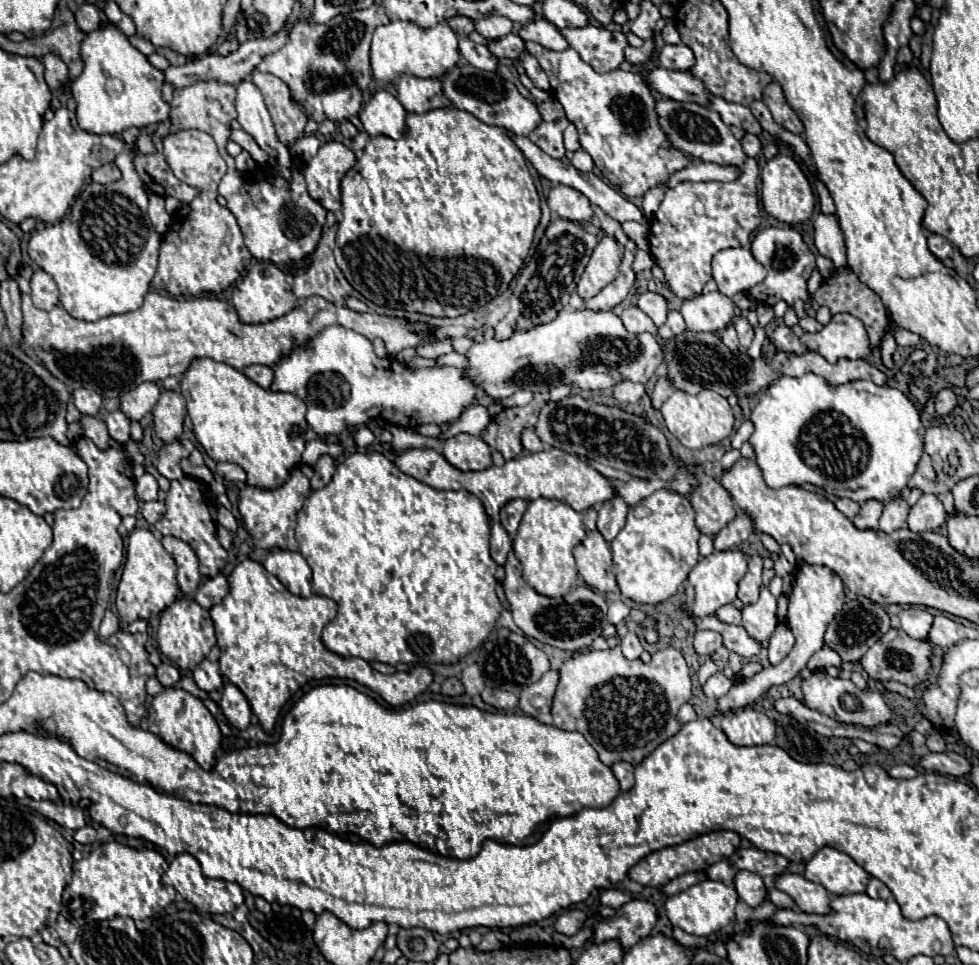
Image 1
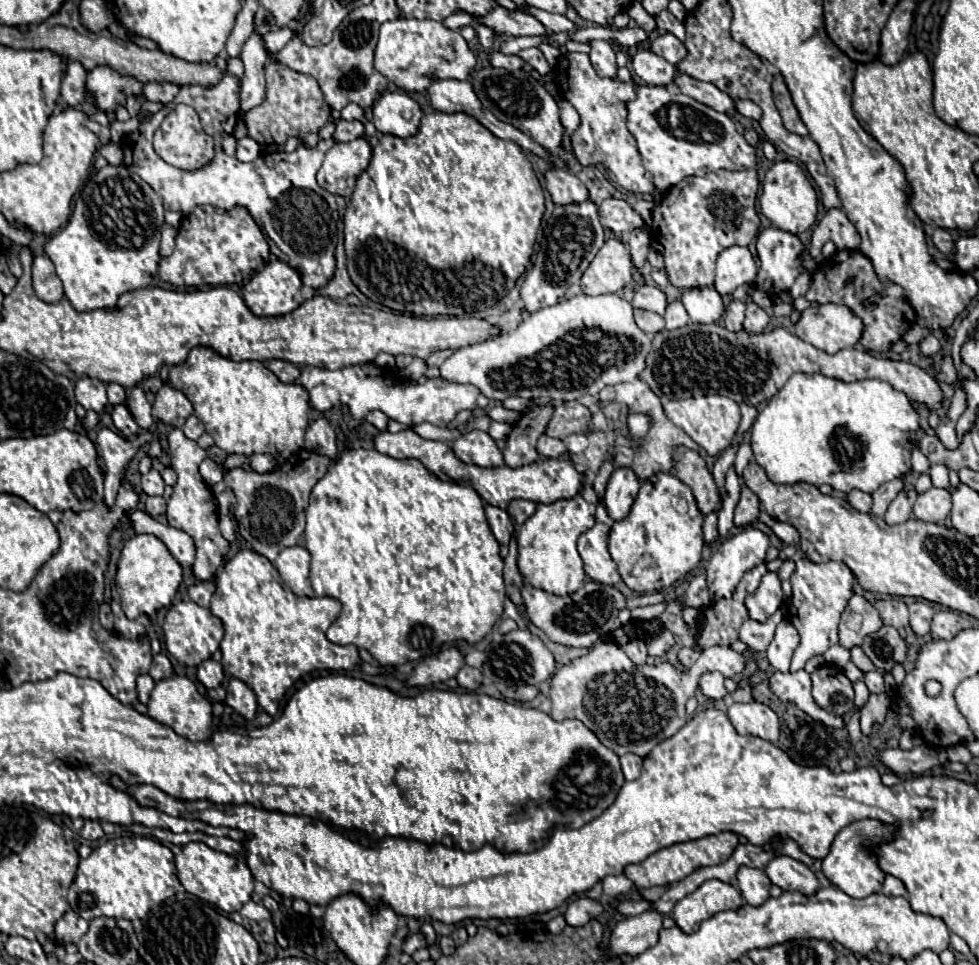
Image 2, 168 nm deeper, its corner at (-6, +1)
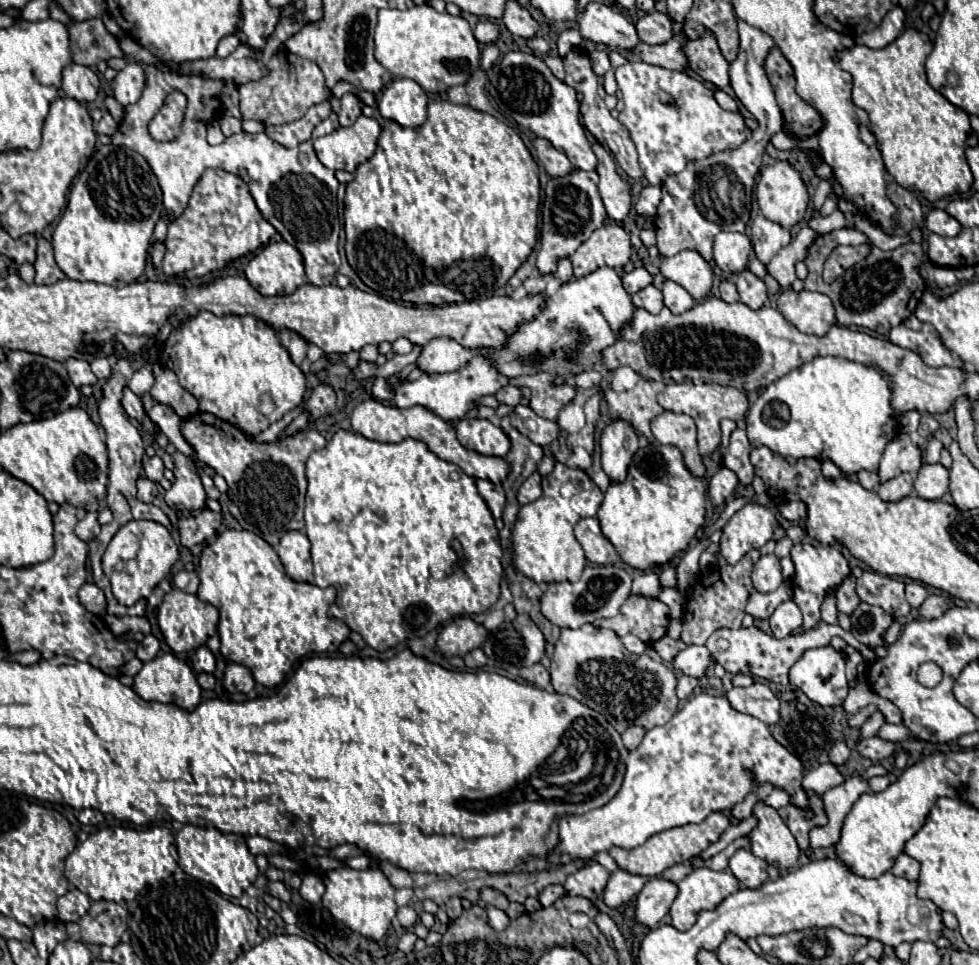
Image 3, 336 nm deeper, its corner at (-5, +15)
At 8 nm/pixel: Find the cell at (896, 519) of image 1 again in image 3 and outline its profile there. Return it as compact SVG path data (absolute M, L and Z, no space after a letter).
M901 474L897 478L881 482L877 494L885 502L897 502L897 500L909 496L911 490L913 490L913 476L911 474Z

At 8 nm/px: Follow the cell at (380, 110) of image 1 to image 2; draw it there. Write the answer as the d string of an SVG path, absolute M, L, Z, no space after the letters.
M384 92L372 106L372 122L378 132L408 138L418 130L420 106L402 92Z

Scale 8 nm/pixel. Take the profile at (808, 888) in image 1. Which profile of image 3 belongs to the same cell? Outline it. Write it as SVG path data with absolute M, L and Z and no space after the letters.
M757 802L753 806L753 816L757 818L757 826L747 834L751 854L777 868L793 868L799 858L799 846L779 812L765 802Z

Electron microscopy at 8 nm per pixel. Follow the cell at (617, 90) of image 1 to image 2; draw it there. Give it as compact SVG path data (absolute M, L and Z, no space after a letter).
M566 52L560 58L560 80L556 80L564 98L578 110L580 126L572 136L576 158L582 166L602 164L628 192L634 194L654 194L646 170L642 170L642 158L638 146L634 146L634 134L626 130L626 102L634 98L634 80L620 82L618 78L602 78L592 68L588 54Z

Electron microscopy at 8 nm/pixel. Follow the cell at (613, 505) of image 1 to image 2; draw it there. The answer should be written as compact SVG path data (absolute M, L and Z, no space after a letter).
M618 468L612 472L610 482L606 486L604 506L614 522L622 522L626 514L630 514L630 506L638 494L638 478L630 468Z

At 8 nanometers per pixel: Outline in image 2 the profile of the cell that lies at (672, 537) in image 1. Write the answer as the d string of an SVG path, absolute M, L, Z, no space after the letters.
M654 474L640 484L640 492L626 520L614 522L608 546L624 584L640 594L674 586L702 558L702 522L692 490L672 474Z

